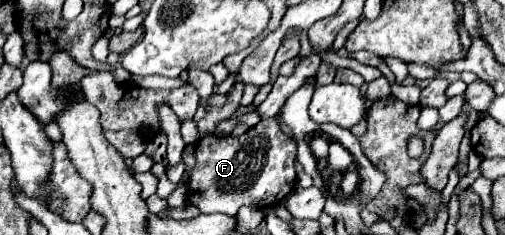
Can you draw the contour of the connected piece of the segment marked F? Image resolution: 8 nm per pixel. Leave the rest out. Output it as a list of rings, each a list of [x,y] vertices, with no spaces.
[[[276,118],[260,120],[246,134],[234,136],[202,136],[196,144],[196,164],[190,172],[188,202],[202,214],[224,212],[236,216],[240,206],[268,208],[282,202],[294,190],[296,142],[288,138]]]

